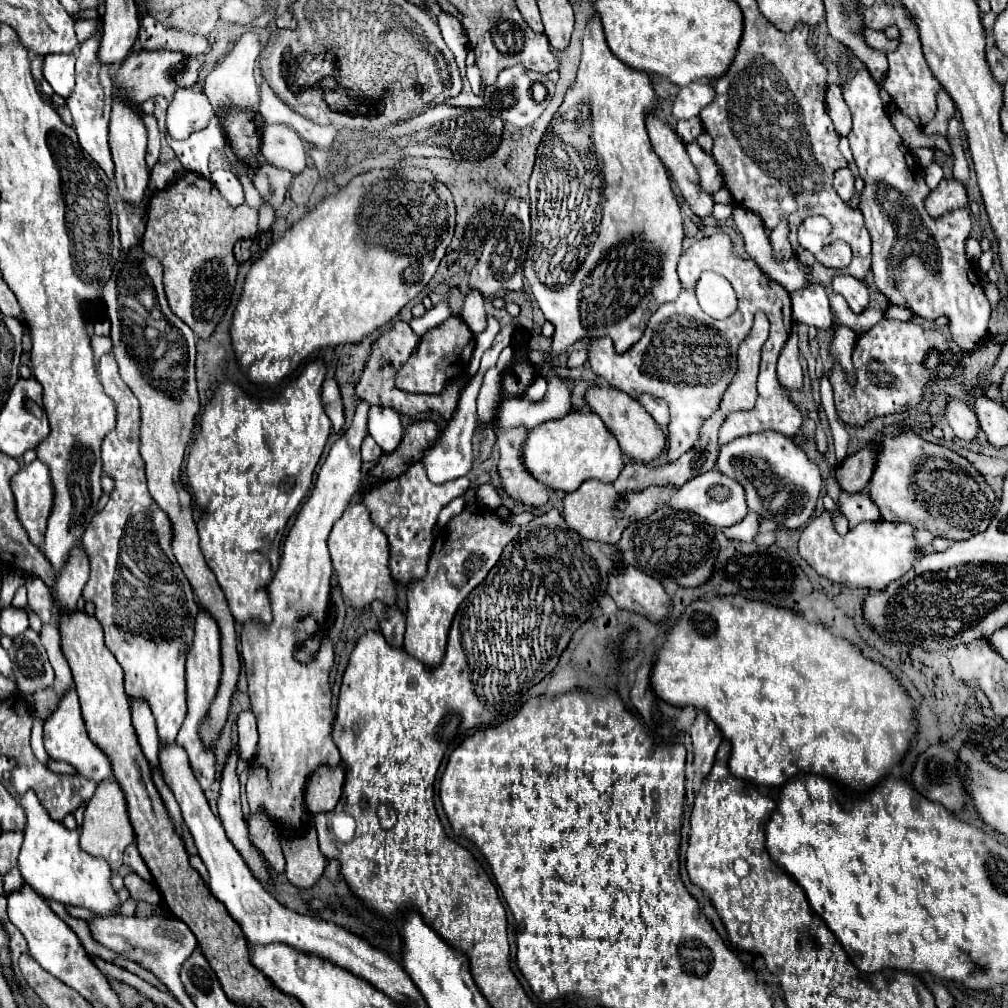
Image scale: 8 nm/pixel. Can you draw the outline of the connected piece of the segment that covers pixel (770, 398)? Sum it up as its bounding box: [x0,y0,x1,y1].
[586,233,802,461]

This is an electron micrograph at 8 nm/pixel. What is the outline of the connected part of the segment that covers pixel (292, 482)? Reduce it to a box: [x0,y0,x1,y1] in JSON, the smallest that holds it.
[186,361,330,623]

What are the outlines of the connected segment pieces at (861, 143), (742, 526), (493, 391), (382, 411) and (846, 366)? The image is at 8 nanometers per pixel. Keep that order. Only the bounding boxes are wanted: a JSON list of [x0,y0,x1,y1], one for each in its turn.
[[842,69,990,351],[724,511,760,541],[478,367,500,423],[368,407,404,453],[830,327,856,383]]

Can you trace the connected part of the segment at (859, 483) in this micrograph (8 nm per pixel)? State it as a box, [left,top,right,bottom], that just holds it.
[834,445,874,491]

